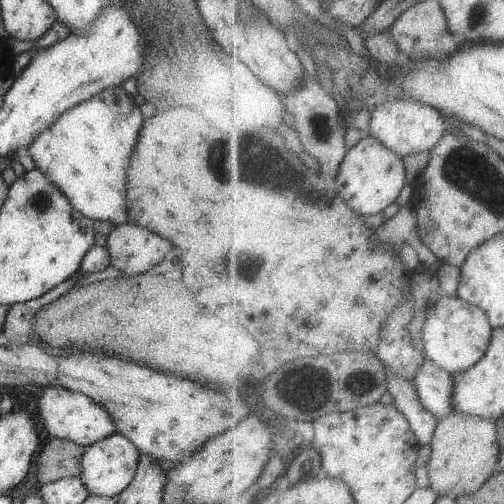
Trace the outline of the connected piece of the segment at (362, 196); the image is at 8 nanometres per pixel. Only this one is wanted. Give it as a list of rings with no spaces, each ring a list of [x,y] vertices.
[[[369,134],[348,153],[346,160],[342,163],[335,187],[345,196],[348,204],[359,214],[378,214],[378,212],[384,212],[390,204],[401,201],[400,196],[406,195],[408,191],[408,170],[405,157],[398,154],[396,150],[392,150],[392,148],[382,144],[376,136]]]

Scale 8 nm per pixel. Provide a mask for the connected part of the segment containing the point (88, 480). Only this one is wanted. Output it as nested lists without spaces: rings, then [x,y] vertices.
[[[116,432],[85,447],[80,458],[82,467],[80,477],[90,495],[106,498],[117,496],[132,482],[139,458],[140,452],[134,444],[126,436]]]

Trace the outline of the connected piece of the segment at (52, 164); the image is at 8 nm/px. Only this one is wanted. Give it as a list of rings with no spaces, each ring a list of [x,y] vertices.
[[[121,86],[107,88],[58,116],[58,120],[54,120],[50,128],[38,132],[25,149],[36,169],[80,214],[93,221],[110,222],[116,227],[128,220],[126,168],[144,120],[134,98]]]

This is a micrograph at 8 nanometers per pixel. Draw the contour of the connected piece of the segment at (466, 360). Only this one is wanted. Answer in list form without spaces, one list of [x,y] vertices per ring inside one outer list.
[[[445,292],[429,306],[428,322],[424,328],[427,356],[453,375],[476,366],[490,350],[494,338],[494,325],[486,309],[462,297]]]

